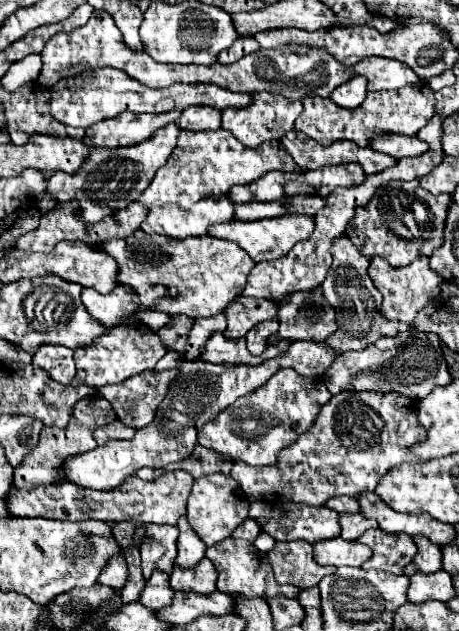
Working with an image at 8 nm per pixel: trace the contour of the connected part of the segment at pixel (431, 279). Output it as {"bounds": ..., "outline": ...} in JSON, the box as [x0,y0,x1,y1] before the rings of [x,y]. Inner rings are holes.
{"bounds":[369,257,443,325],"outline":[[[373,257],[371,265],[369,265],[369,277],[373,279],[375,287],[381,291],[383,295],[383,305],[381,305],[381,313],[387,319],[411,325],[417,317],[417,313],[429,305],[433,301],[433,297],[441,295],[441,285],[443,285],[443,277],[435,271],[431,271],[429,267],[429,259],[427,257],[419,257],[417,261],[413,261],[407,267],[391,267],[385,259],[381,257]]]}

